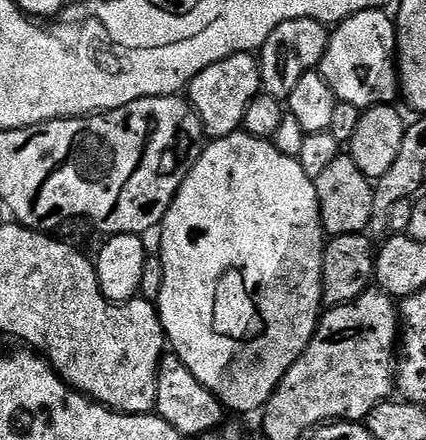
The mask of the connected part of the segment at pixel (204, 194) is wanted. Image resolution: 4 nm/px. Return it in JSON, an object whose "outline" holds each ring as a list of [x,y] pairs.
{"outline":[[[241,130],[233,132],[230,136],[225,136],[219,140],[211,139],[209,143],[203,147],[202,153],[198,161],[192,166],[192,170],[188,174],[188,178],[184,178],[184,182],[180,186],[180,190],[174,195],[172,206],[167,210],[165,218],[160,225],[160,233],[162,232],[162,249],[160,255],[162,257],[162,265],[164,266],[164,286],[160,286],[160,298],[156,302],[158,317],[162,323],[162,328],[166,332],[166,339],[169,347],[172,349],[173,355],[180,358],[180,362],[184,362],[184,366],[188,366],[188,370],[192,370],[192,374],[201,384],[227,409],[230,408],[234,412],[254,412],[265,409],[266,403],[272,398],[272,394],[278,389],[279,382],[284,378],[284,374],[288,374],[288,370],[296,362],[296,358],[300,358],[300,354],[310,345],[310,339],[314,336],[314,331],[318,328],[319,319],[324,311],[324,301],[322,298],[322,267],[324,266],[324,250],[326,249],[327,237],[324,235],[322,227],[322,211],[320,210],[320,202],[318,201],[318,186],[315,177],[304,174],[304,166],[300,166],[298,159],[288,157],[277,149],[274,143],[269,140],[261,140],[255,136],[249,136],[247,132]]]}

